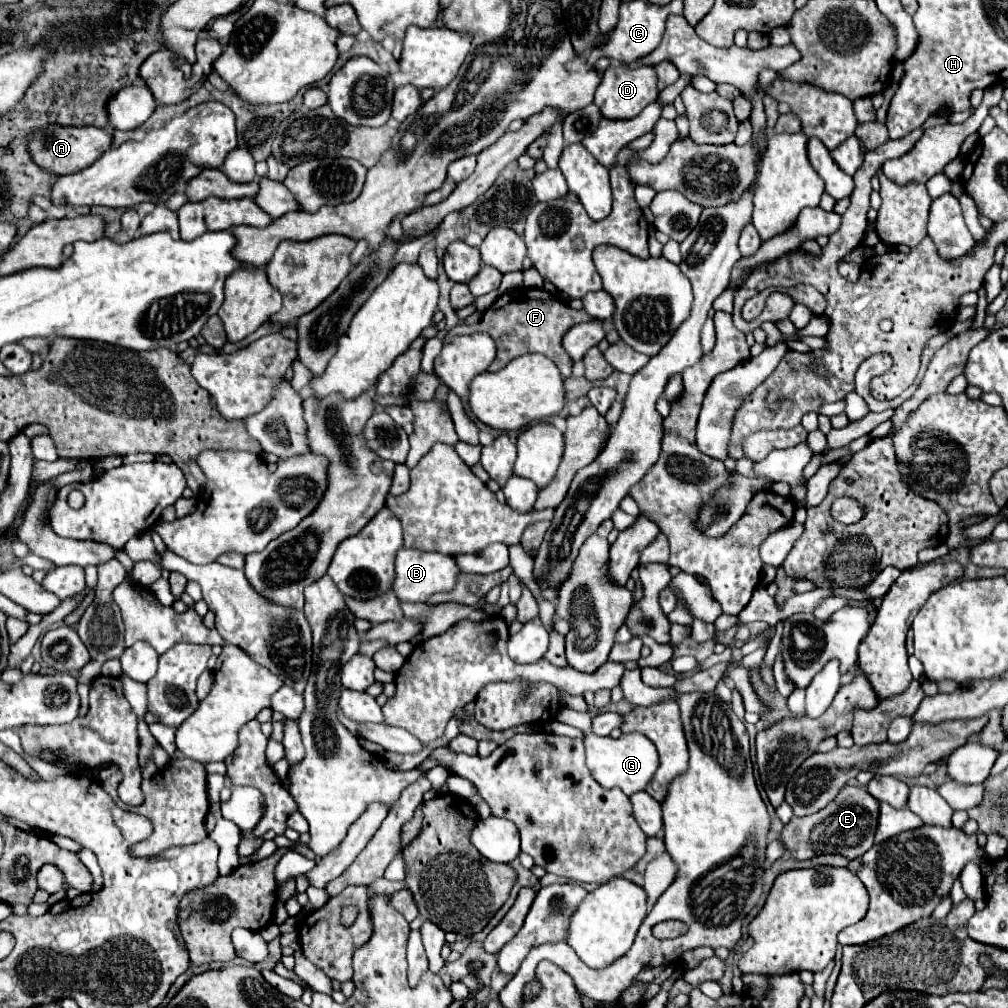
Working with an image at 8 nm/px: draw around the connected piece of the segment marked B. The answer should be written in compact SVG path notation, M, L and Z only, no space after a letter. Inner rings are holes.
M400 548L400 552L396 554L394 570L396 570L396 578L392 590L402 602L426 602L434 592L452 590L452 586L456 584L456 576L460 572L452 556L420 552L416 548Z

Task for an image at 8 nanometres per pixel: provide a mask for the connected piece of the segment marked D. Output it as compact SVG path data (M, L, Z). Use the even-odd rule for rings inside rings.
M610 64L604 74L602 74L602 82L596 90L594 96L594 104L600 108L602 116L608 120L628 120L634 118L642 112L644 106L648 106L650 102L654 102L658 98L658 90L656 90L656 72L652 66L640 66L630 70L626 64Z

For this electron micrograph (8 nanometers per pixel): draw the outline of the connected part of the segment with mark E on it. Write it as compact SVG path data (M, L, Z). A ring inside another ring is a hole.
M844 786L834 802L824 810L806 818L792 818L780 832L780 842L796 860L810 860L820 854L842 854L848 860L860 858L874 844L874 832L878 826L880 802L868 794L862 786Z

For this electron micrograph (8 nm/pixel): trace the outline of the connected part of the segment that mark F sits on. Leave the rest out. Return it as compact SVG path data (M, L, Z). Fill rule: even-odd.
M514 290L514 292L506 292L502 294L482 316L482 320L474 326L456 326L448 332L446 338L454 338L454 336L462 336L462 334L472 334L472 332L486 332L494 338L494 342L498 344L498 356L492 362L490 370L500 370L504 368L510 360L528 354L528 352L540 352L544 356L548 356L560 370L562 378L568 378L572 374L572 360L566 352L562 352L562 336L576 324L580 322L588 322L590 316L584 310L572 310L570 306L566 306L564 302L560 302L558 298L554 298L552 294L548 294L546 290Z

